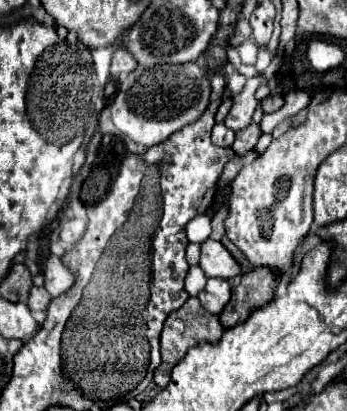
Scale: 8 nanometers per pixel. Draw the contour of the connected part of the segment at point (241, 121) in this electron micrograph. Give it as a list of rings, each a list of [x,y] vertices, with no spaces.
[[[256,77],[256,79],[248,79],[246,85],[244,85],[244,91],[234,99],[234,105],[230,109],[230,113],[226,115],[224,119],[224,125],[230,127],[232,131],[240,131],[244,127],[250,125],[250,119],[252,119],[252,113],[254,109],[258,107],[258,101],[254,97],[254,91],[258,89],[258,85],[264,83],[264,77]]]

